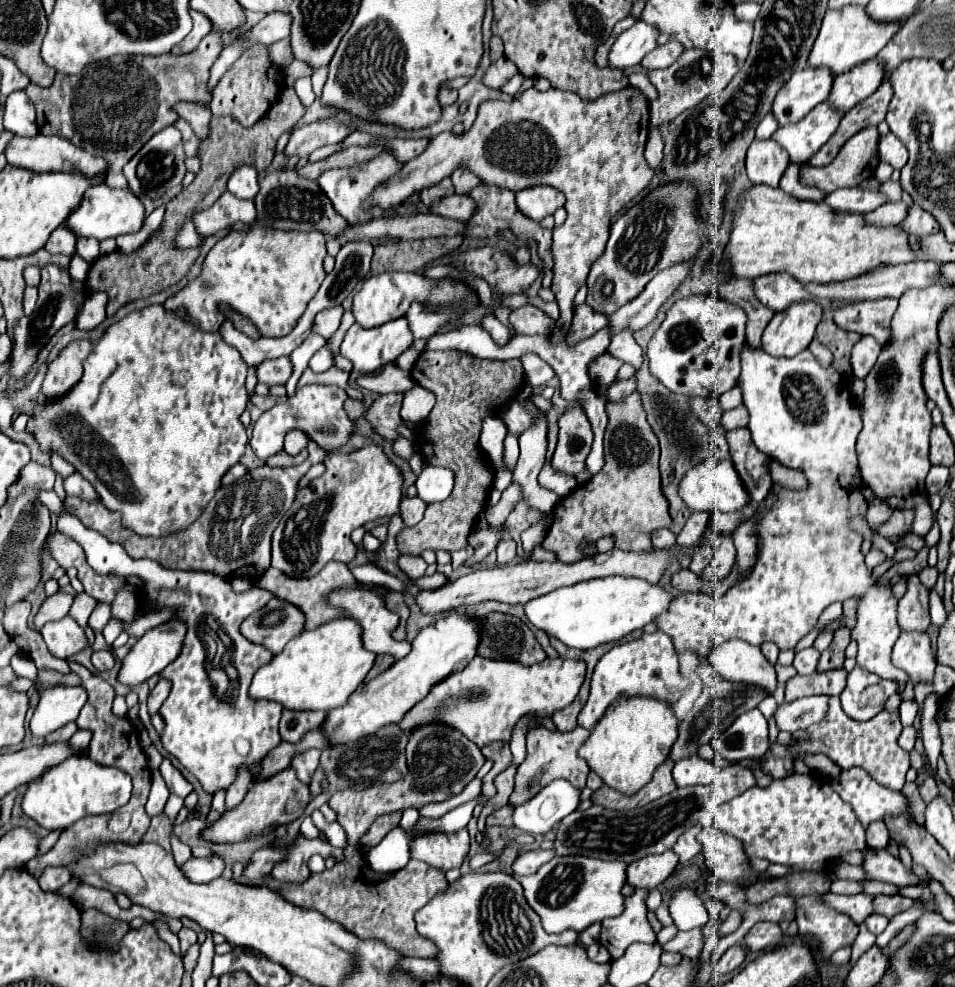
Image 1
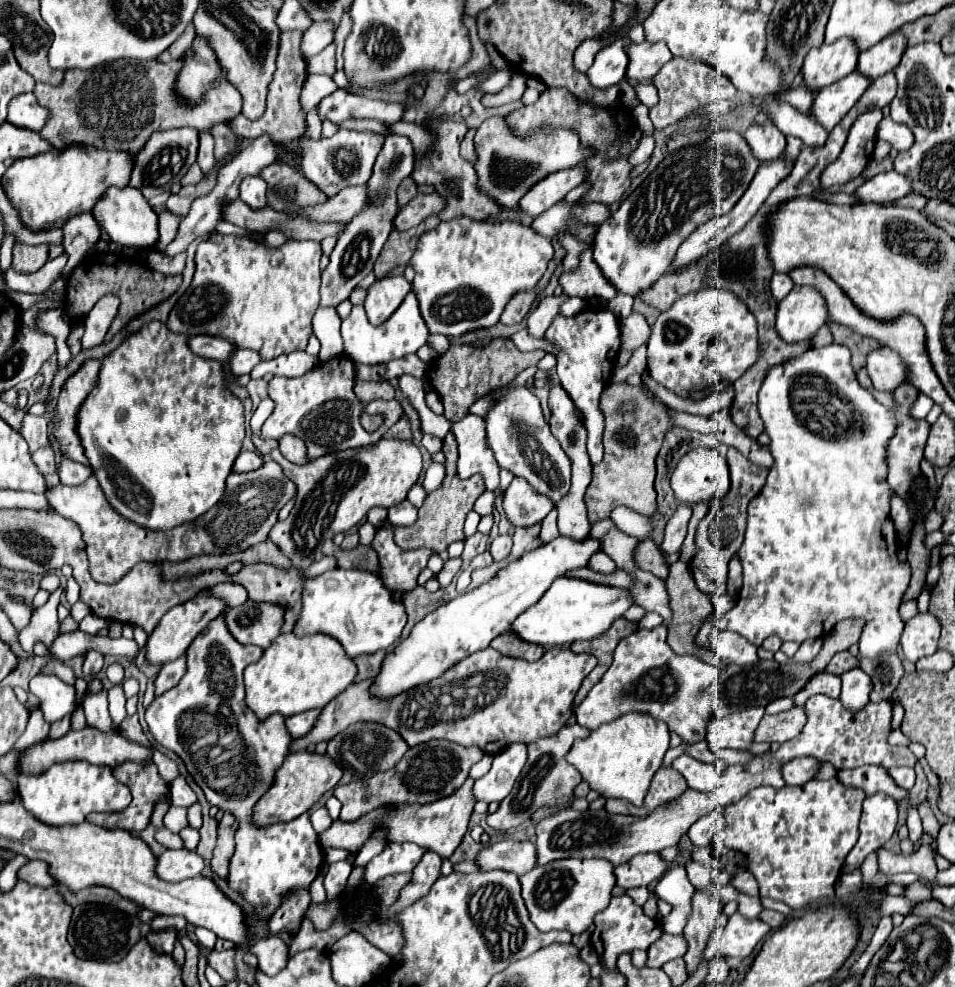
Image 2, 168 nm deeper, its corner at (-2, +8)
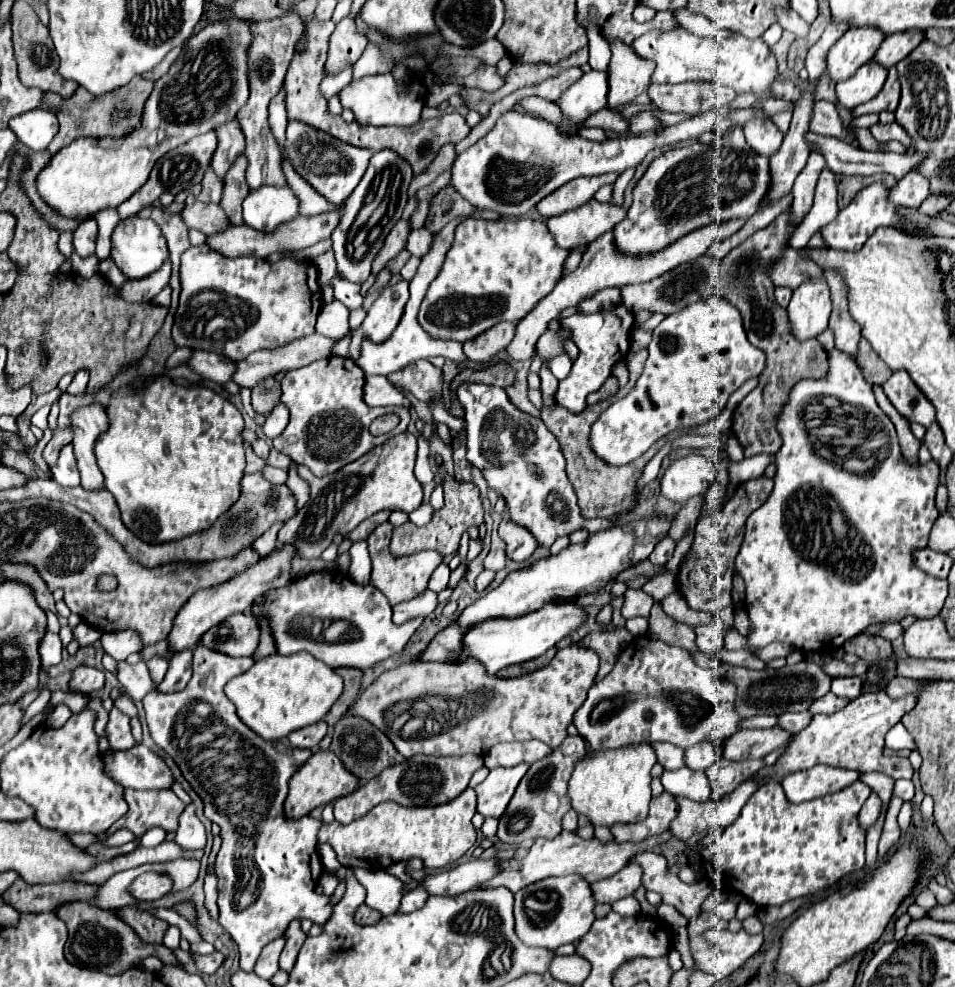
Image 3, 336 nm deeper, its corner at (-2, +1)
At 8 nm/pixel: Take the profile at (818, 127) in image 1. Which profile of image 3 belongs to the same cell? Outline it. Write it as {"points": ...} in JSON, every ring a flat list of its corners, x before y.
{"points":[[869,61,863,67,859,67,853,77,837,83,835,89,837,103,843,105,845,109,853,109,861,103,867,103,881,91,885,79,887,79,887,71,875,61]]}

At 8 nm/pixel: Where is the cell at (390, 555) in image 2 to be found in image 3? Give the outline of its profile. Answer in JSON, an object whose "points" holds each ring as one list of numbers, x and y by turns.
{"points":[[381,523,367,537,371,563,373,563,371,585,377,587,389,599,391,605,397,605,401,601,409,601,409,599,417,597,419,593,423,593,427,589,427,581,429,581,431,573,437,569,437,565,443,561,443,557,437,551,421,551,421,553,415,553,409,557,393,557,389,553,389,539,391,539,391,523]]}

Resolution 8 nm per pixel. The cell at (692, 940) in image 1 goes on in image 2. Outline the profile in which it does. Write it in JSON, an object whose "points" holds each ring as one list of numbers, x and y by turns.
{"points":[[663,934,647,950,647,966,661,968,665,962,681,958,685,952,687,952,687,942,683,940,683,936,667,936,667,934]]}

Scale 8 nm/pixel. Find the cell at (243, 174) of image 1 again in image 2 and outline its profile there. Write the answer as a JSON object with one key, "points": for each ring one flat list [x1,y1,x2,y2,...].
{"points":[[247,176,241,182,241,194,239,198,253,210,267,208,267,182,261,176]]}

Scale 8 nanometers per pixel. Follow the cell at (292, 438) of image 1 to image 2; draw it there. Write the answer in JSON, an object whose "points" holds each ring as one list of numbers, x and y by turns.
{"points":[[283,436,279,440,279,450,293,464,299,464,299,466,309,464,309,460,307,460,307,448,305,448,303,440,299,440,295,436]]}

